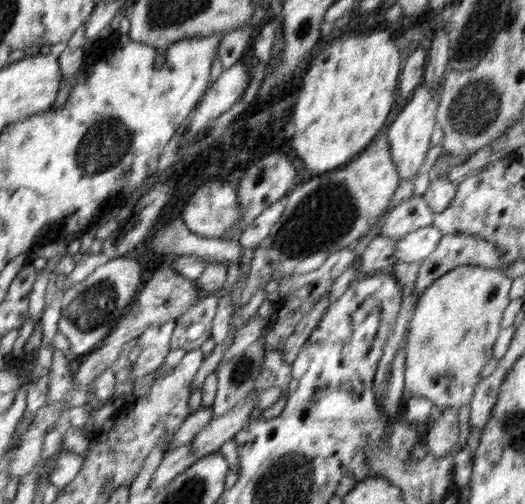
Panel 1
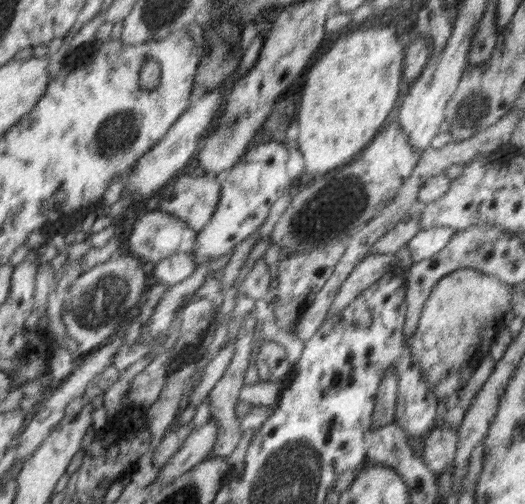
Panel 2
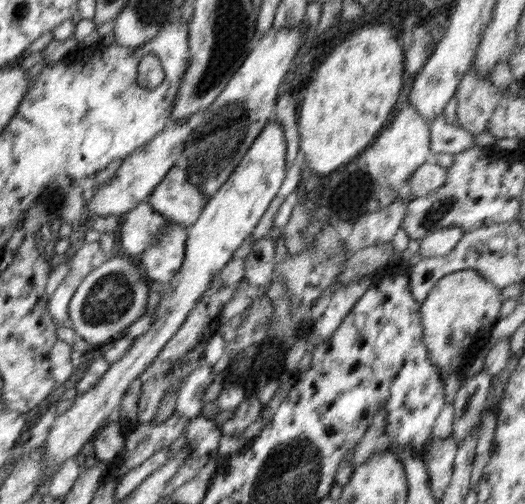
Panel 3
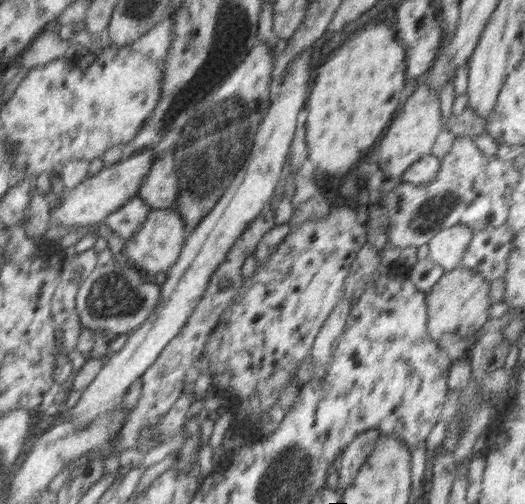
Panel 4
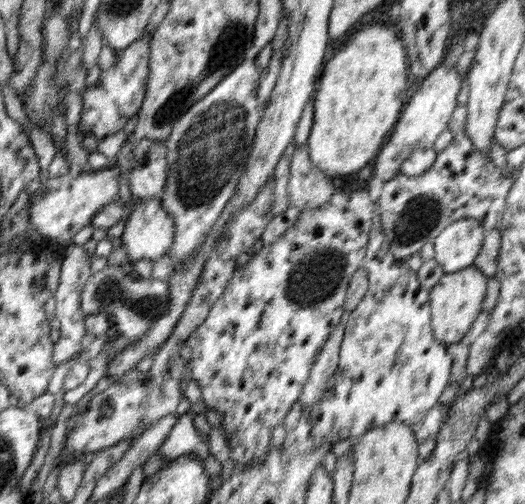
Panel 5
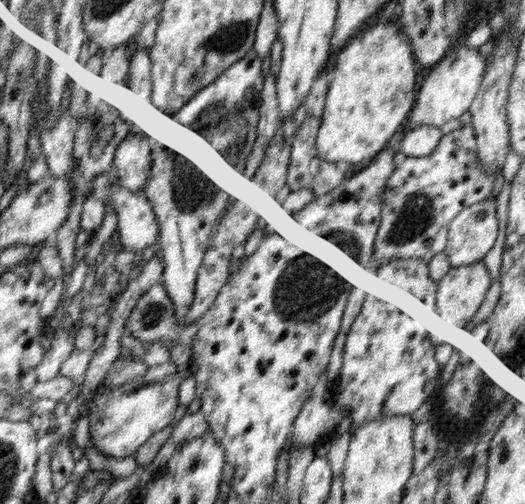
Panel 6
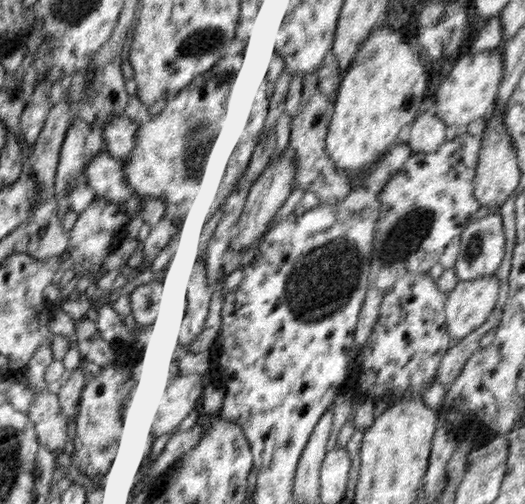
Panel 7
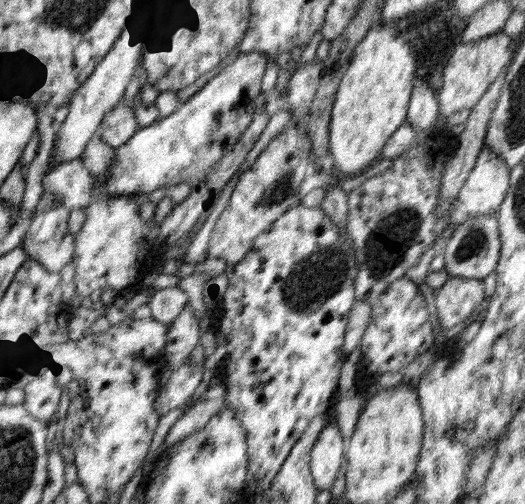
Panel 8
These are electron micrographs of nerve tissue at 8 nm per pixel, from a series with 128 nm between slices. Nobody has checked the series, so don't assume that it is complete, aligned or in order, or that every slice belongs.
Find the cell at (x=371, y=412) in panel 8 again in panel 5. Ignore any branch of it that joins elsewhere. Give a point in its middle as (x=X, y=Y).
(x=384, y=460)

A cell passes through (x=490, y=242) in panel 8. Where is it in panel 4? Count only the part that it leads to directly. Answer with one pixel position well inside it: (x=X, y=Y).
(x=447, y=247)

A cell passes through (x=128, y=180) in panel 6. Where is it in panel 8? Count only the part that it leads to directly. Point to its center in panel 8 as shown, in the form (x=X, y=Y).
(x=119, y=125)

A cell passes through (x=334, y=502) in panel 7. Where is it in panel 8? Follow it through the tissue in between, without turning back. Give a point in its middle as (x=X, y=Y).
(x=328, y=457)

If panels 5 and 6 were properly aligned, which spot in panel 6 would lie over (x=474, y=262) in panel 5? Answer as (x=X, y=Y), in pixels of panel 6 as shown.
(x=480, y=254)

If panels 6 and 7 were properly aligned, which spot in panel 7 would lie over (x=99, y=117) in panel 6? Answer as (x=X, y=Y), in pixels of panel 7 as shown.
(x=92, y=106)

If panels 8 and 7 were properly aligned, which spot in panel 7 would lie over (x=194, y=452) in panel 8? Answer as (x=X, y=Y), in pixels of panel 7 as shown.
(x=207, y=456)

